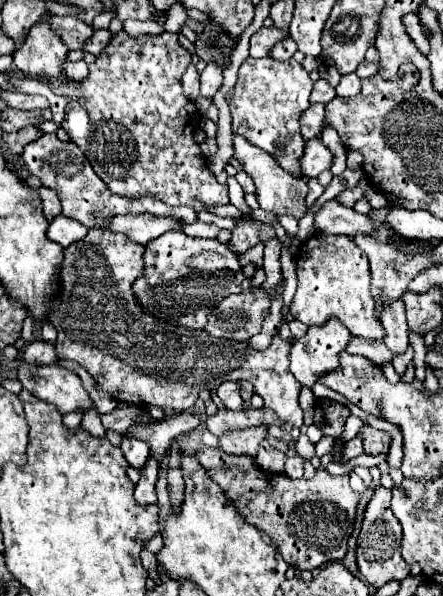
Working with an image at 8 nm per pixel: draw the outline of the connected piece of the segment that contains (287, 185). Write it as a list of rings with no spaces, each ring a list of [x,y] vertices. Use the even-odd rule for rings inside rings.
[[[238,134],[234,136],[234,158],[244,166],[244,172],[254,180],[260,208],[270,210],[276,216],[288,214],[288,216],[294,216],[296,220],[300,220],[304,216],[304,212],[306,212],[306,194],[308,194],[308,184],[306,184],[304,178],[290,176],[290,172],[282,170],[282,166],[268,152],[252,146],[250,142],[246,142]]]

